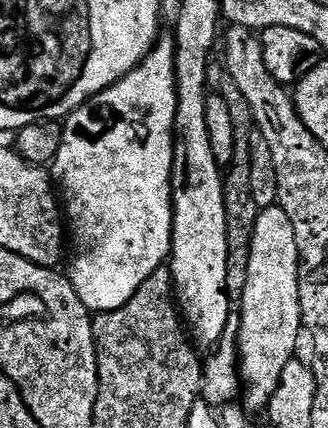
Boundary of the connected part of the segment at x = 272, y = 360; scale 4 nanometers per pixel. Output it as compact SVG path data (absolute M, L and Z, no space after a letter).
M277 206L272 208L264 208L259 211L256 218L256 230L252 238L252 246L250 247L250 261L248 262L248 278L246 279L246 288L240 293L240 305L242 310L243 325L240 326L238 338L238 362L240 365L241 383L244 385L244 400L246 396L245 407L252 410L252 408L265 409L273 398L280 378L284 374L284 368L288 366L288 362L295 359L298 348L298 335L303 335L304 329L302 327L302 307L300 306L300 286L298 285L298 269L300 261L298 258L298 247L296 246L296 230L292 230L292 222L288 218L288 214L284 214L284 210Z

